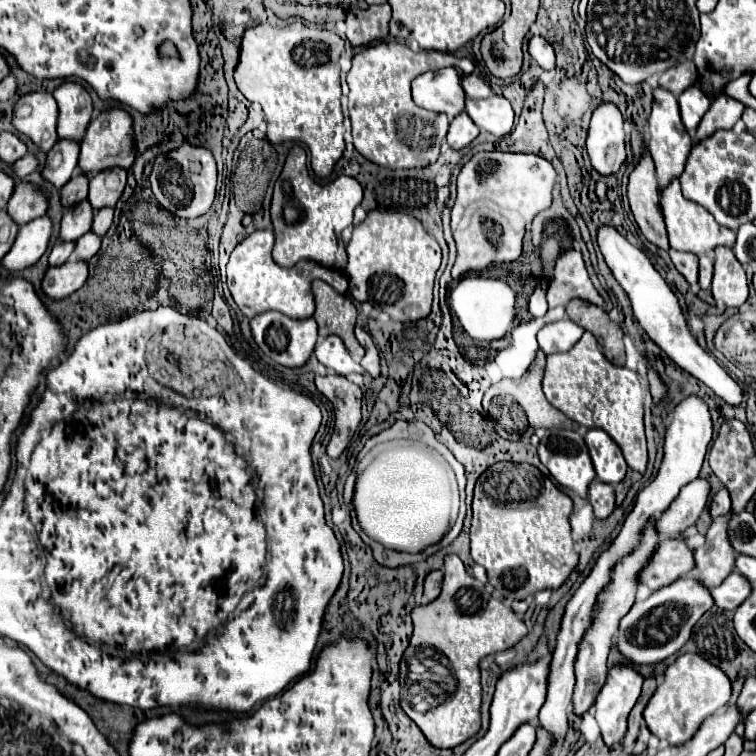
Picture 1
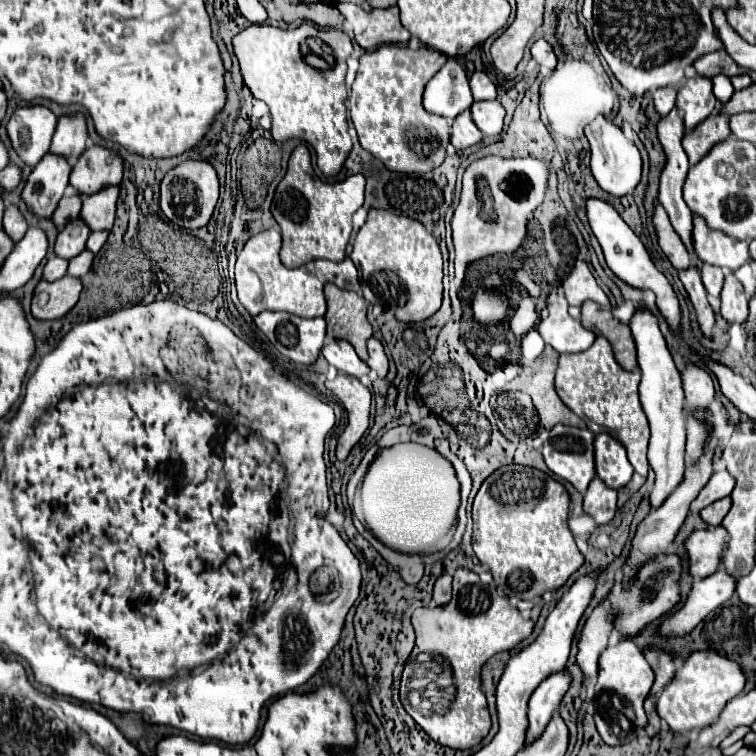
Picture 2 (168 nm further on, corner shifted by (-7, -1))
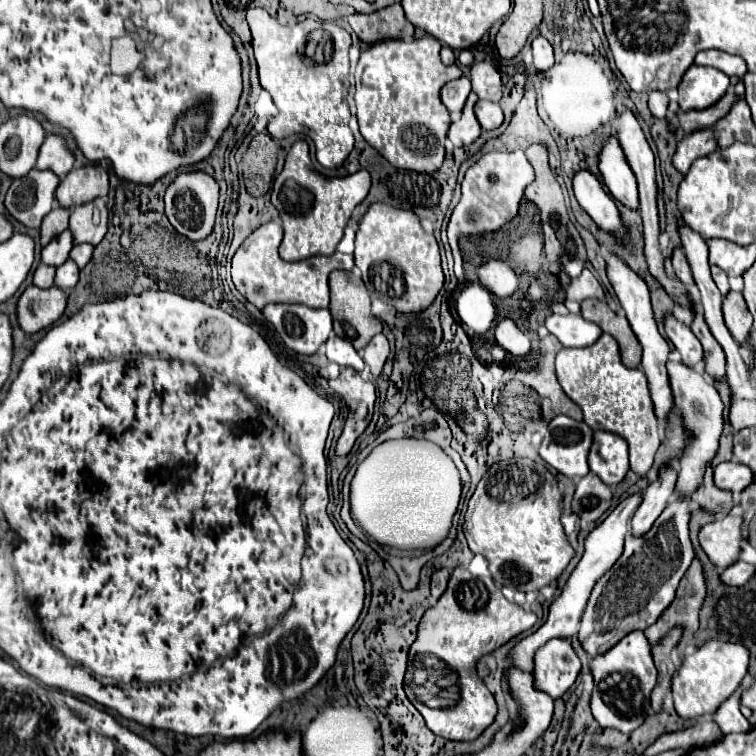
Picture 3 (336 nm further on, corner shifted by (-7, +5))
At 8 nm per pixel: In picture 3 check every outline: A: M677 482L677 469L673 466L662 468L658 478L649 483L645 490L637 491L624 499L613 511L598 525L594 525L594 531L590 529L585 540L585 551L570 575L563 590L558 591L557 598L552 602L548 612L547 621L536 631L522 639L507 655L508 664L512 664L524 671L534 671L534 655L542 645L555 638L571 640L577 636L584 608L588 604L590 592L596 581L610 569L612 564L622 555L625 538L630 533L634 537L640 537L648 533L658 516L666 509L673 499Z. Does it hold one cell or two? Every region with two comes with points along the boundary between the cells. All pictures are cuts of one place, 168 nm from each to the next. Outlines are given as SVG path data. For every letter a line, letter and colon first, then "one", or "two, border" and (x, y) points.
A: two, border (643, 492), (641, 503), (628, 521), (630, 532)

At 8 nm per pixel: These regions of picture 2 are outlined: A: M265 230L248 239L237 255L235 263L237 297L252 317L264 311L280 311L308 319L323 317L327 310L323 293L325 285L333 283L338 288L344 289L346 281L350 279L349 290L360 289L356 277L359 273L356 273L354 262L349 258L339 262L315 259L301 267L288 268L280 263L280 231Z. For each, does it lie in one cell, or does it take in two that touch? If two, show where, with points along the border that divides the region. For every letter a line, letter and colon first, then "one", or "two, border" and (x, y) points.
A: one

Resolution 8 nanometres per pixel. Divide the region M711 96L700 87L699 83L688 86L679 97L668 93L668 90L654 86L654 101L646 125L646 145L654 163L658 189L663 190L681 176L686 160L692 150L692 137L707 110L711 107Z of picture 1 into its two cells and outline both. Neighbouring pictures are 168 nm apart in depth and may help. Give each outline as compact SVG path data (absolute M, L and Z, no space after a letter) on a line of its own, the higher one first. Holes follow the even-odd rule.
M699 83L688 86L678 97L681 120L690 137L696 134L697 126L711 107L711 96L700 87Z
M654 86L654 101L646 127L647 152L654 163L658 189L663 190L669 187L672 181L676 181L681 176L693 145L692 137L687 133L687 129L685 129L681 120L678 97L668 93L668 90Z

